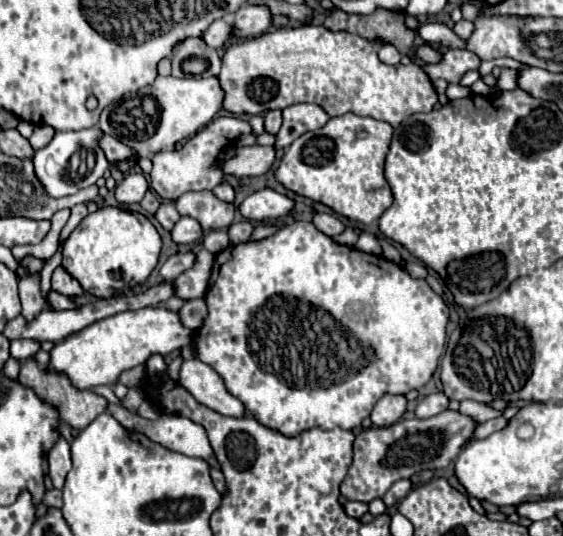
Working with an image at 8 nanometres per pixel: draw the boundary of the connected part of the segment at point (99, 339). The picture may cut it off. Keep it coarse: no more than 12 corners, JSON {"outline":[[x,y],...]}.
{"outline":[[123,311],[73,333],[49,369],[77,389],[117,383],[191,343],[177,311]]}

